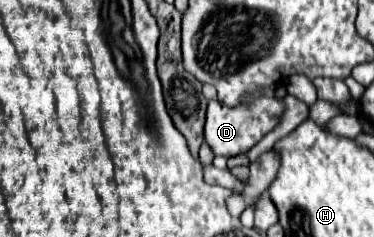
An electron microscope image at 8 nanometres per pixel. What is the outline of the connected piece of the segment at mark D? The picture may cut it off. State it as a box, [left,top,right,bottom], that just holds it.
[204,100,284,156]

